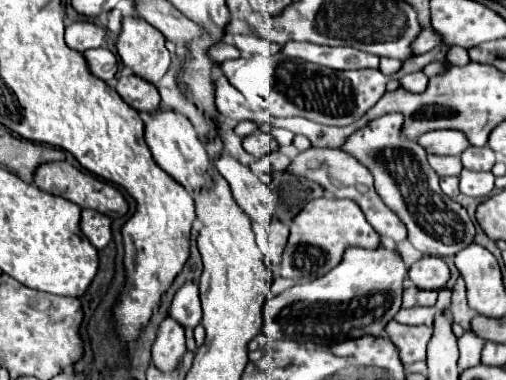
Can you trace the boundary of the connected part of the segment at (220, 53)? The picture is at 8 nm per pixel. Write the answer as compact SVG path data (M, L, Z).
M217 43L211 51L209 51L209 55L213 57L213 61L215 63L223 63L223 61L227 61L227 59L239 59L239 49L235 47L235 45L229 45L229 43Z

